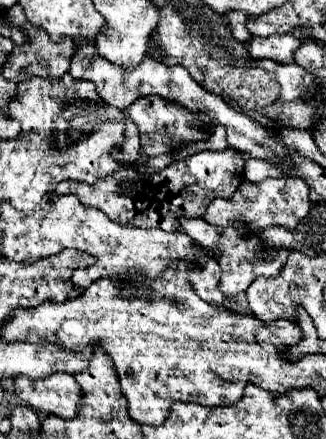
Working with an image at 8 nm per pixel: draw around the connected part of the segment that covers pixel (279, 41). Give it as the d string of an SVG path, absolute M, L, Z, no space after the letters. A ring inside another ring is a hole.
M291 34L271 36L271 38L253 38L247 42L247 50L253 58L271 58L281 64L293 62L293 52L299 48L299 40L295 40Z

